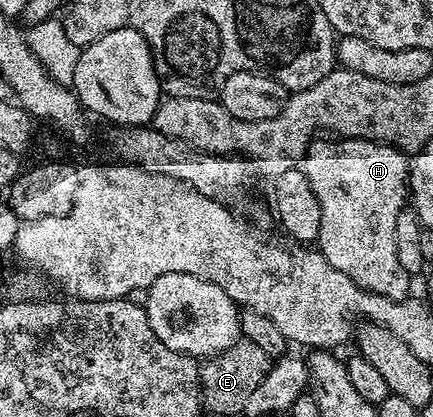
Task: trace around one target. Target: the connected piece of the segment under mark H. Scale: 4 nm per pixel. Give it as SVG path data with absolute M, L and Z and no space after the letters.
M319 135L307 148L301 168L321 203L319 252L362 289L394 301L404 300L413 277L397 259L395 232L397 215L409 201L408 154L384 141Z

